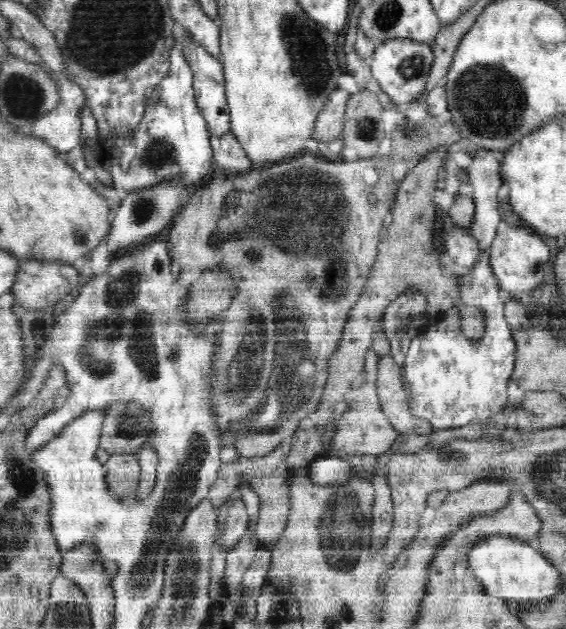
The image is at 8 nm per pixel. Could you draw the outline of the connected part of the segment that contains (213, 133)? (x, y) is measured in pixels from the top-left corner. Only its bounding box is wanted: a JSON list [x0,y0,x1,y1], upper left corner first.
[183,37,230,137]

